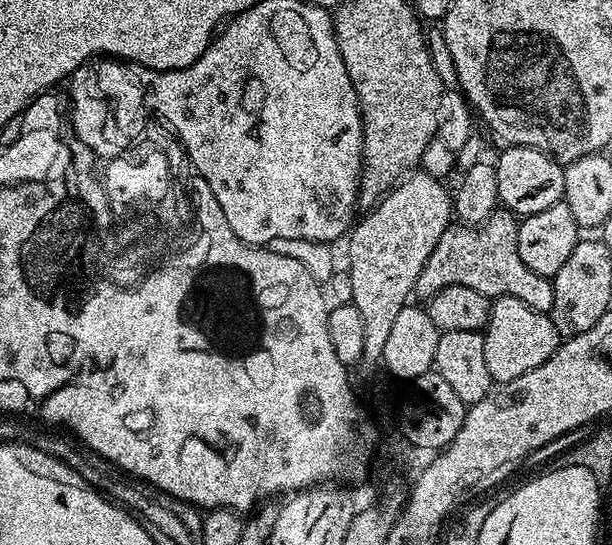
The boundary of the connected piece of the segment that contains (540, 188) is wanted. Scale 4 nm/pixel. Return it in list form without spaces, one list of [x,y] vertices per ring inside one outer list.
[[[506,145],[503,150],[498,161],[493,162],[496,191],[503,210],[524,218],[536,215],[536,211],[544,211],[565,198],[563,162],[531,145]]]

